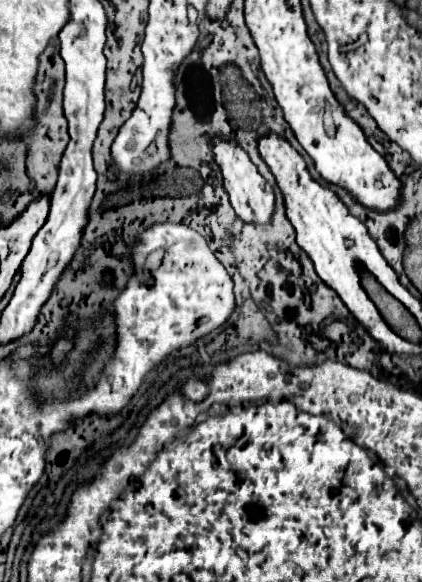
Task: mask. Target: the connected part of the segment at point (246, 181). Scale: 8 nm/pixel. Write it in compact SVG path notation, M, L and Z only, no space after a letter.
M214 138L214 160L222 170L224 188L228 192L228 196L230 196L230 204L236 210L238 218L242 222L246 222L246 224L258 224L258 226L270 224L272 212L274 212L274 190L258 174L256 166L250 162L248 154L240 146L230 142L228 138Z

